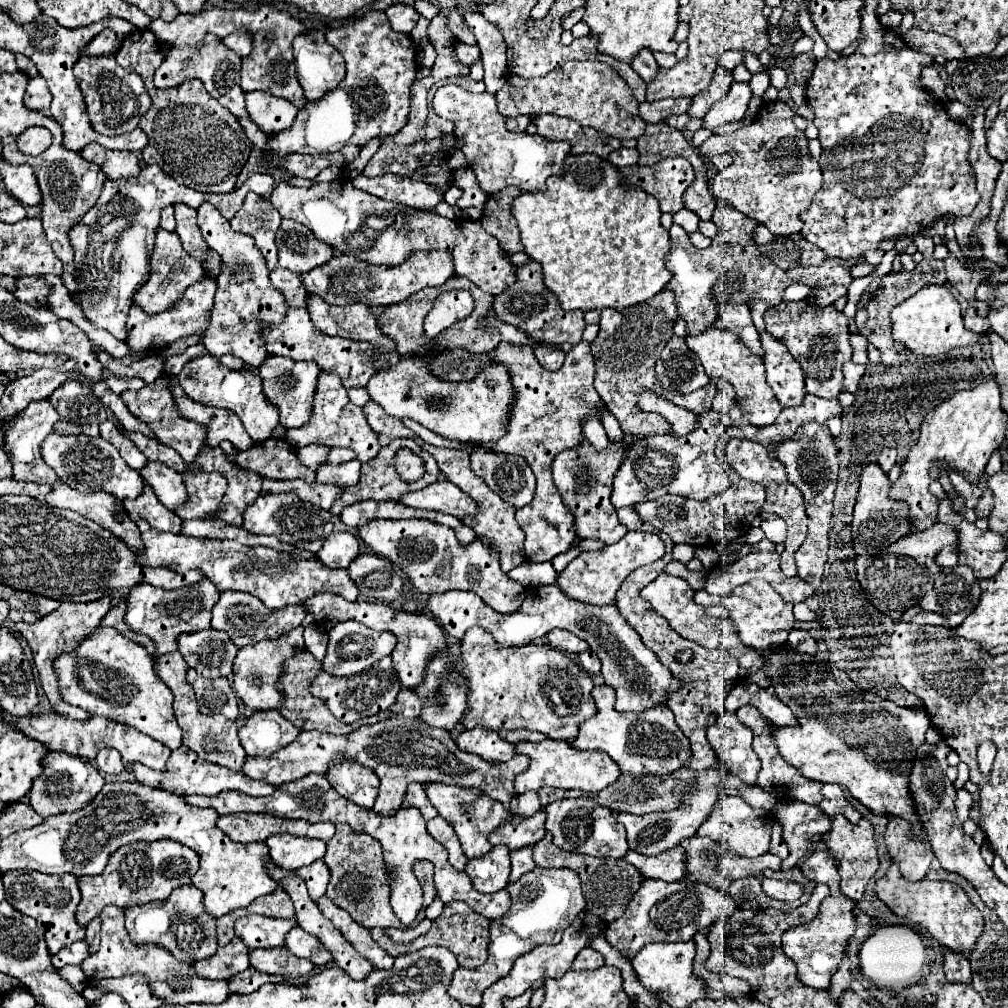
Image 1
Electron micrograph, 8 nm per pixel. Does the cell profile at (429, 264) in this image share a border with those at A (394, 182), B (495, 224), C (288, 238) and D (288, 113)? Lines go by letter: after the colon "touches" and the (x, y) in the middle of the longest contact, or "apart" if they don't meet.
A: apart
B: apart
C: touches (313, 267)
D: apart

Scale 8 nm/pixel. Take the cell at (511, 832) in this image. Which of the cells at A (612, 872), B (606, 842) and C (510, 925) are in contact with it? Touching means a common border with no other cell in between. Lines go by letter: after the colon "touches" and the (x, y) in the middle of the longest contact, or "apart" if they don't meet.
A: touches (540, 840)
B: touches (544, 820)
C: apart

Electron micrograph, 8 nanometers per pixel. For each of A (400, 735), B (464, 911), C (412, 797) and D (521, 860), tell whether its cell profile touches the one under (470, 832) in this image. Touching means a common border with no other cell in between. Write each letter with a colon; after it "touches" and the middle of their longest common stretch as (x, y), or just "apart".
A: touches (470, 787)
B: apart
C: touches (429, 800)
D: apart

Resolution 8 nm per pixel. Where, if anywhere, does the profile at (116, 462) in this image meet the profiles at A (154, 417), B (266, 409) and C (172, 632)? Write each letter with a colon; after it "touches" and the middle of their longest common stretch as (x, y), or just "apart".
A: apart
B: apart
C: apart

